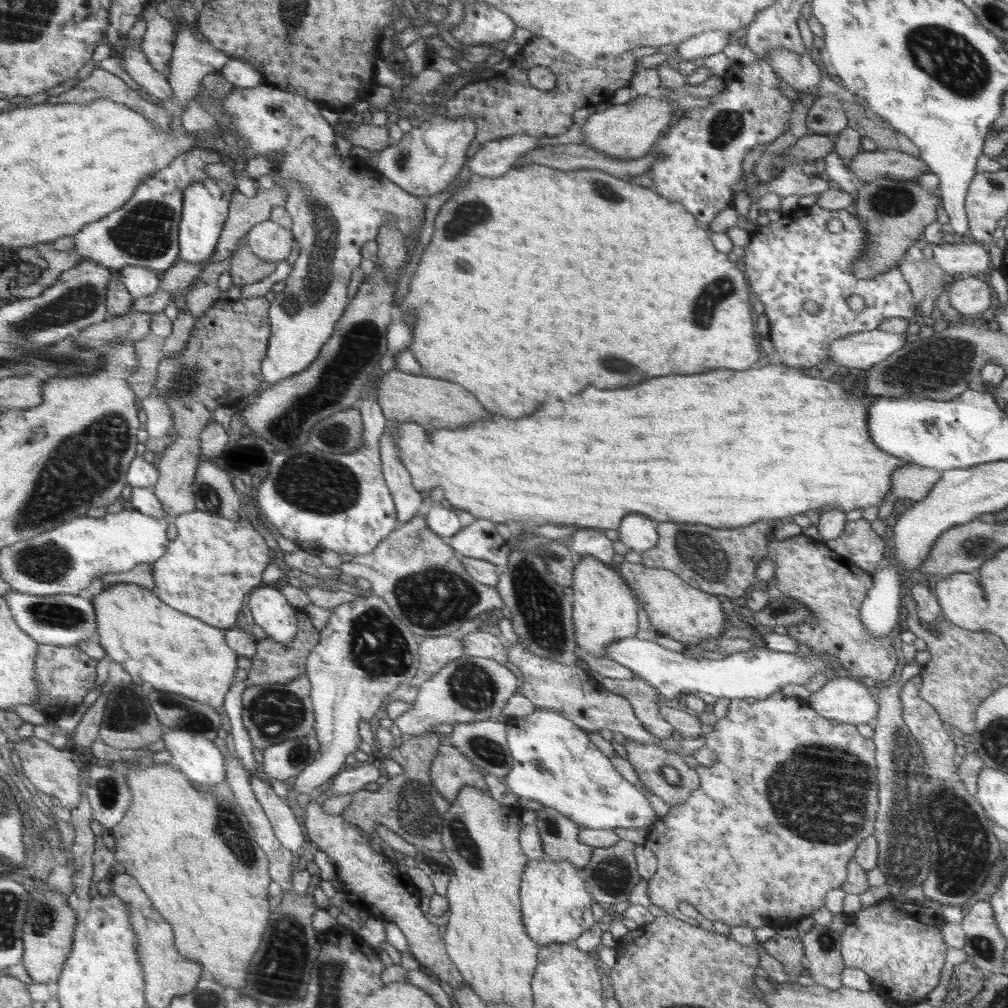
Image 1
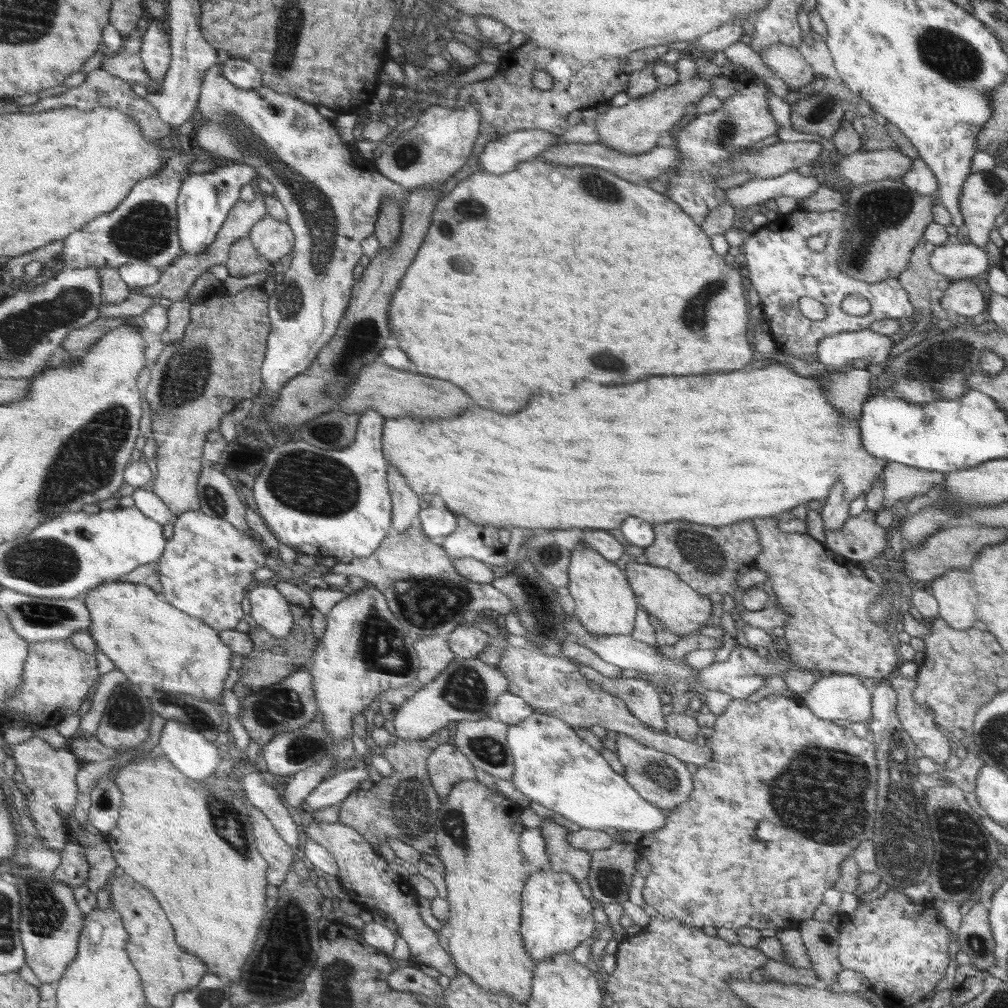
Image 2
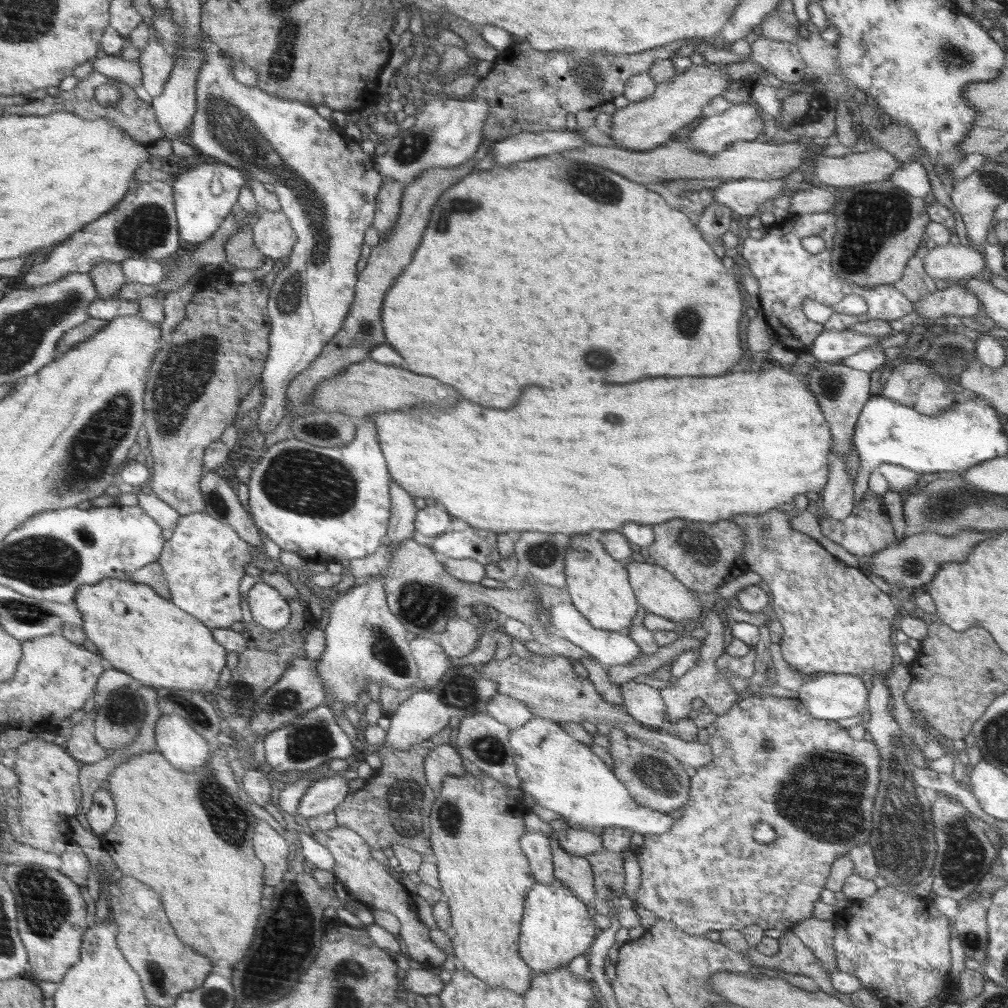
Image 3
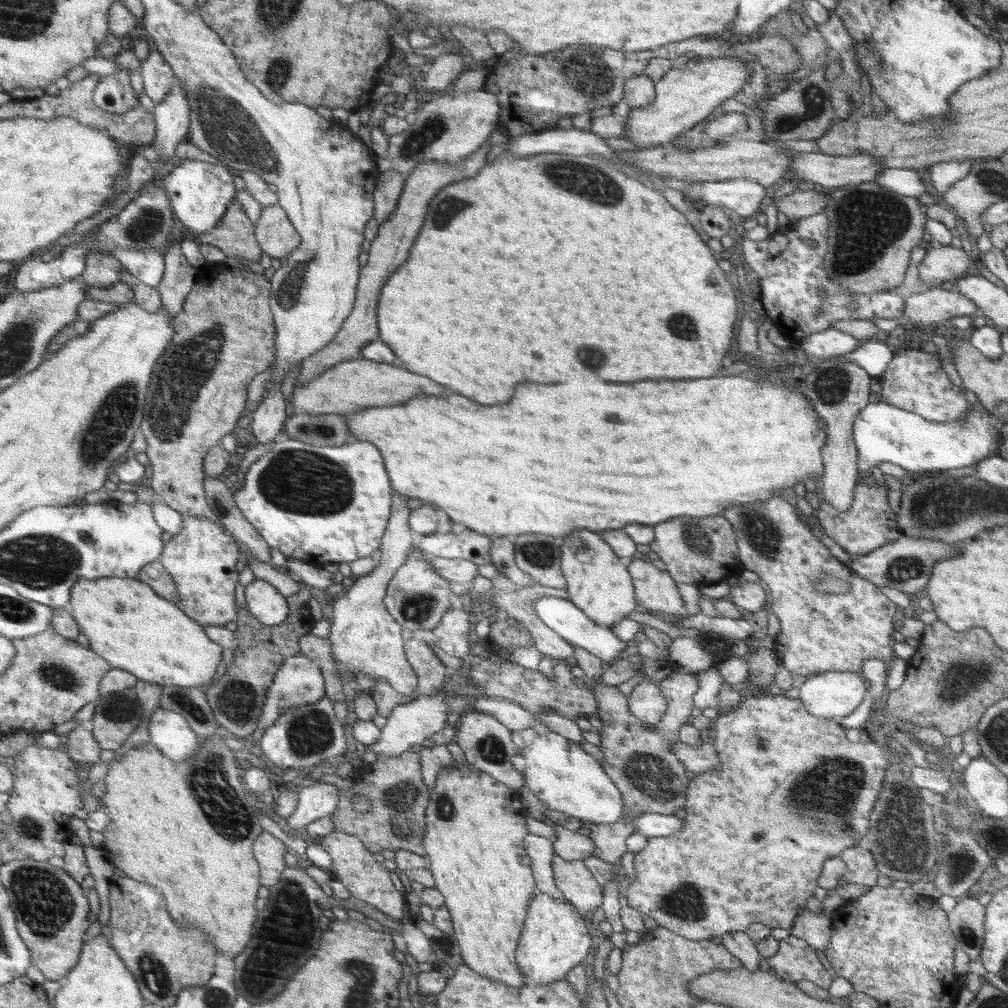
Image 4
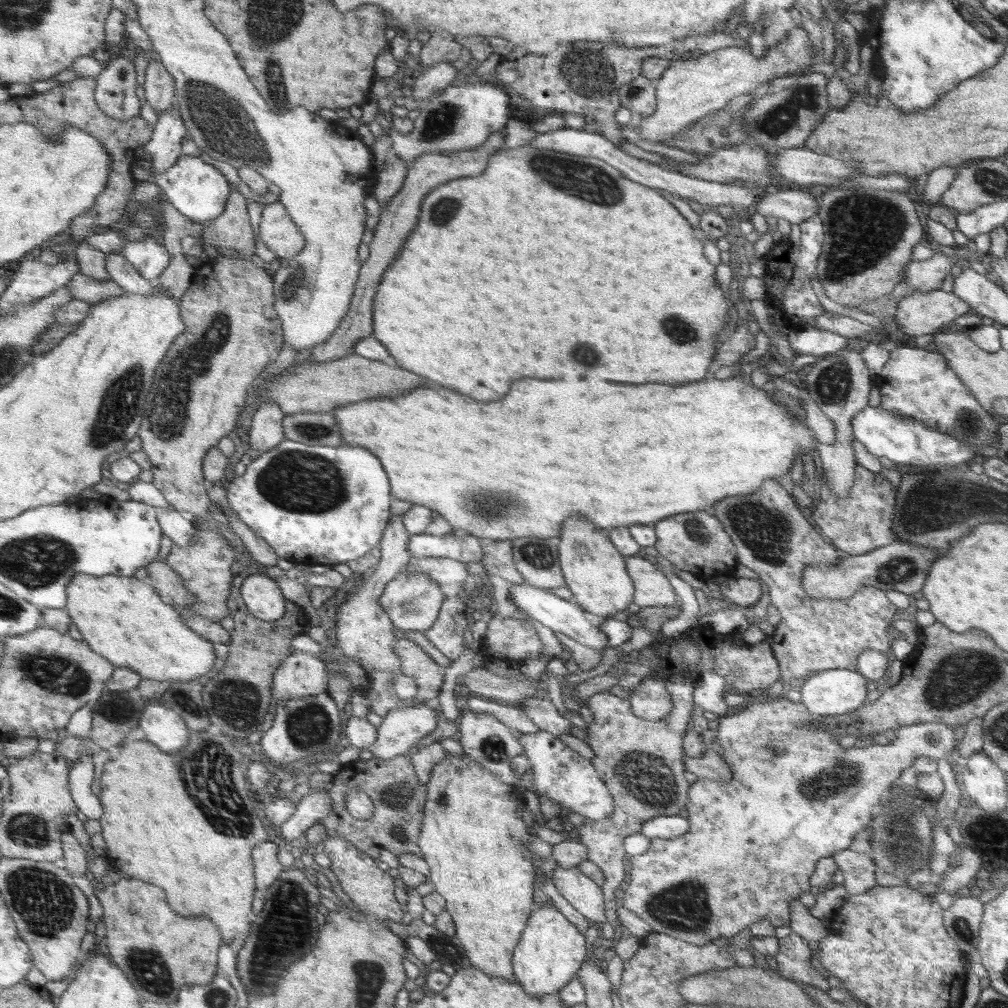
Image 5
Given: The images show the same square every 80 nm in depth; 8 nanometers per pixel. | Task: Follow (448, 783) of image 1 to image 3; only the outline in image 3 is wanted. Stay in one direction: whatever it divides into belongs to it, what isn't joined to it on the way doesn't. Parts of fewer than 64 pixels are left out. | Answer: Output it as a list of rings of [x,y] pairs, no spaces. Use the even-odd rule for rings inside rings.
[[[441,744],[429,752],[425,764],[425,773],[430,786],[435,791],[440,792],[441,788],[444,787],[446,778],[462,777],[467,771],[462,765],[462,759],[460,759],[460,755],[458,755],[454,746]]]

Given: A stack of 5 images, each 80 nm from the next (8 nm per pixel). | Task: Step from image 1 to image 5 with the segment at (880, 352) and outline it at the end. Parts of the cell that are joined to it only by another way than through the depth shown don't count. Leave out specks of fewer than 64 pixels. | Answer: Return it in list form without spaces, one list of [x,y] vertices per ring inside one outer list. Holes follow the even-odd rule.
[[[817,326],[790,330],[788,341],[796,354],[813,355],[816,358],[826,357],[849,347],[848,338],[828,330],[820,330]]]

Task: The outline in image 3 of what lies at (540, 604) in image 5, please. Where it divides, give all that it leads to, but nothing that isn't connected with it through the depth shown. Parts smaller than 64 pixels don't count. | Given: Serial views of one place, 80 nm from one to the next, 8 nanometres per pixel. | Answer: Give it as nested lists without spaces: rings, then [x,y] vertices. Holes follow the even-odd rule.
[[[560,600],[559,603],[549,606],[549,614],[552,630],[585,650],[589,656],[593,656],[603,666],[613,667],[614,665],[633,663],[634,659],[640,659],[642,656],[640,645],[626,632],[619,633],[594,628],[572,603]]]

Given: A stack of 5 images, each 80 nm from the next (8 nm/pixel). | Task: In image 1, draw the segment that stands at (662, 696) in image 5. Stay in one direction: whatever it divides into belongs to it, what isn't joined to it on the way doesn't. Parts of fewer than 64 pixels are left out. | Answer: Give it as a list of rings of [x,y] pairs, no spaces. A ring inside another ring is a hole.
[[[586,667],[586,671],[606,690],[628,700],[632,705],[635,717],[643,722],[645,729],[659,739],[672,737],[675,728],[661,715],[661,695],[642,677],[634,676],[629,679],[608,678]]]

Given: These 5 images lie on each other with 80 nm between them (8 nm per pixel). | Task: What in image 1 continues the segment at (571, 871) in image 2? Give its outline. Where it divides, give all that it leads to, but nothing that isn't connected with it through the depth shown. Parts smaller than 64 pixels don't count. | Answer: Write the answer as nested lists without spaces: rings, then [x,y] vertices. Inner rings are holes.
[[[549,806],[536,812],[534,824],[543,852],[552,861],[572,861],[576,869],[584,869],[592,859],[595,848],[581,842],[581,826]]]

